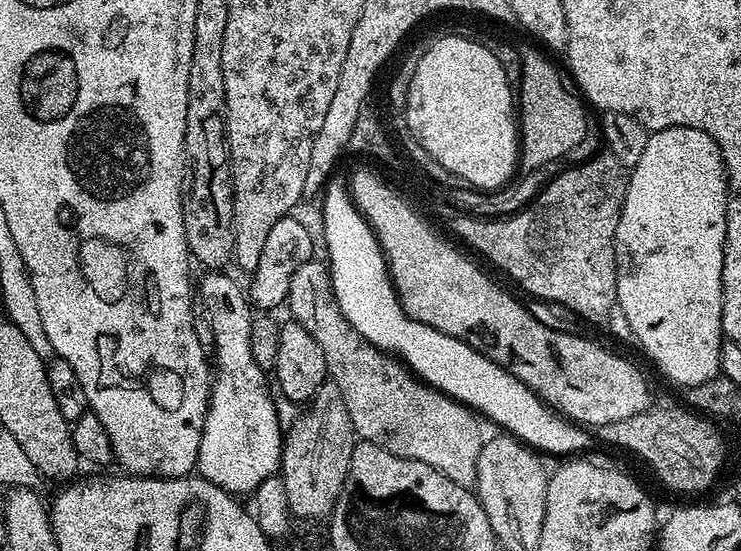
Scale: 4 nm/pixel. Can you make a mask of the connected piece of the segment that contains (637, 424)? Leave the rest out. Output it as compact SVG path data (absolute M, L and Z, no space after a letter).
M650 406L634 418L603 425L604 440L633 452L656 471L656 476L676 492L704 492L716 480L724 464L724 440L711 419L681 408L656 408Z

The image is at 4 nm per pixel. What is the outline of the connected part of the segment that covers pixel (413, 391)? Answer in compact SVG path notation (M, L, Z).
M323 259L307 260L302 262L302 266L298 266L298 270L294 270L286 308L292 311L291 319L301 324L310 333L310 338L318 342L322 355L326 357L331 383L342 394L342 402L346 402L346 410L350 410L350 422L354 422L354 430L361 441L382 446L387 452L393 452L402 458L426 462L426 466L434 466L434 470L458 482L458 486L475 489L478 456L486 441L484 436L480 437L481 421L477 413L459 400L453 400L451 396L429 388L395 355L366 342L366 338L362 338L362 334L358 334L358 330L354 330L354 326L350 326L350 322L342 314L336 296L332 293L332 273Z

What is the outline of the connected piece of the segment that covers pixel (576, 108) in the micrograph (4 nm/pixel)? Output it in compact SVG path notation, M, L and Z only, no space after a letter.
M520 48L522 94L518 97L518 164L524 172L538 170L538 166L546 166L546 162L563 161L564 155L578 147L588 132L585 101L570 87L565 73L560 73L543 56L545 53L536 48Z

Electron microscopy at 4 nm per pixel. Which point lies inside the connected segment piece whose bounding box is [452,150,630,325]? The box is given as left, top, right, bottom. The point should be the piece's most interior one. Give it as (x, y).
(561, 248)

